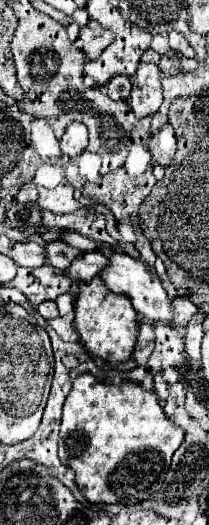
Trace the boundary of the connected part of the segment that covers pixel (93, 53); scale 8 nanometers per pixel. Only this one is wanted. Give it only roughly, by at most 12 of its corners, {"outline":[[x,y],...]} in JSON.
{"outline":[[90,21],[80,31],[86,61],[94,61],[114,35]]}

